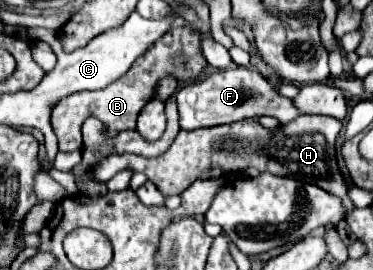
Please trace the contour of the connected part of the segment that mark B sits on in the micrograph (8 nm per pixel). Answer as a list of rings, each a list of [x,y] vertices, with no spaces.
[[[190,26],[172,28],[162,36],[156,44],[152,44],[132,66],[130,70],[120,76],[116,82],[108,84],[102,90],[96,92],[80,92],[78,96],[68,96],[52,110],[52,128],[58,136],[58,148],[62,152],[74,152],[82,148],[82,134],[80,126],[82,122],[94,114],[106,126],[106,135],[115,136],[122,130],[136,130],[136,118],[142,106],[152,100],[152,90],[158,82],[158,78],[166,76],[166,72],[172,72],[178,80],[192,80],[198,74],[202,74],[206,68],[206,60],[200,52],[200,36],[192,32]]]

